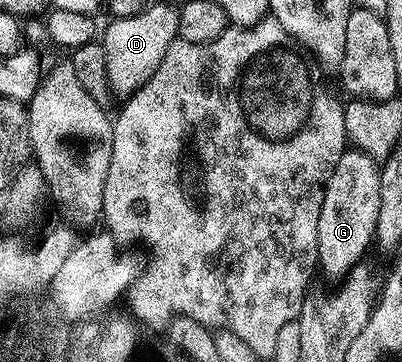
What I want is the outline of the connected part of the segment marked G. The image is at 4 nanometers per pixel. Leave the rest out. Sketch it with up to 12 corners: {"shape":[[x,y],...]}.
{"shape":[[343,153],[325,186],[318,267],[334,278],[376,239],[380,165]]}

